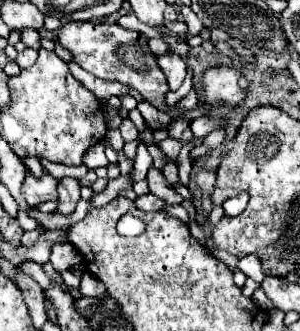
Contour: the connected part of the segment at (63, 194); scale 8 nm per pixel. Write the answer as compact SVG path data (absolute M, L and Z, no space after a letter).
M63 177L61 185L59 185L59 201L57 201L55 213L59 213L59 215L73 213L77 201L79 201L79 189L81 189L81 185L77 179Z

